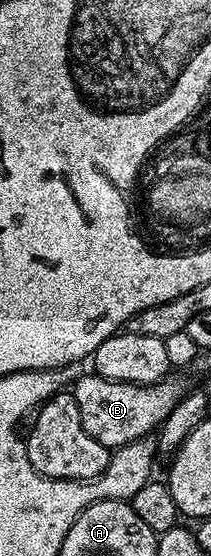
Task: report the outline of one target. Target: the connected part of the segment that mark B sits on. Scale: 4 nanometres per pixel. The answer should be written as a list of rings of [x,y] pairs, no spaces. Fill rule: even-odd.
[[[86,372],[71,386],[73,397],[79,403],[79,419],[83,419],[83,431],[110,451],[131,443],[140,437],[148,437],[160,429],[161,424],[171,415],[171,411],[187,392],[187,386],[177,375],[170,375],[154,385],[119,383],[103,379],[97,373]]]

